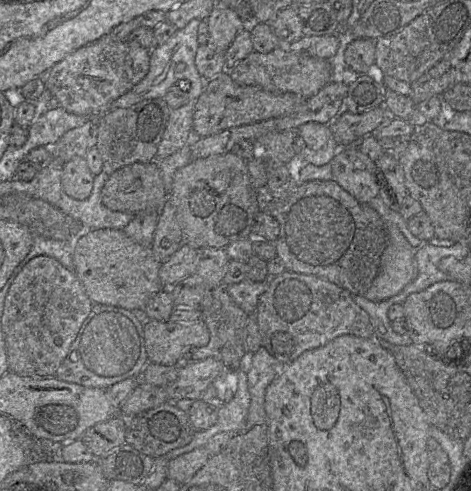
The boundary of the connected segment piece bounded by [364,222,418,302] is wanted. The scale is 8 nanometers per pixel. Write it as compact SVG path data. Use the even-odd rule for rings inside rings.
M386 222L388 244L382 254L381 267L364 297L380 302L400 293L418 273L413 248L399 228Z

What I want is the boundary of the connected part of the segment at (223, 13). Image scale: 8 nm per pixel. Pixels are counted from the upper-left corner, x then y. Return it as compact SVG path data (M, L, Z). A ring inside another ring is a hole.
M218 3L207 18L207 24L209 37L206 45L218 52L226 52L238 33L246 28L234 9Z

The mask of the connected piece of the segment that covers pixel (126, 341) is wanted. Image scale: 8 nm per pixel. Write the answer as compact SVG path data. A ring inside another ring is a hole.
M93 304L55 377L61 381L98 389L108 389L127 378L140 378L149 363L145 348L144 321L145 318L139 312Z

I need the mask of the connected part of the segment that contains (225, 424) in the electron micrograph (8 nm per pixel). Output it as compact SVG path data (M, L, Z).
M245 367L236 371L238 375L237 390L232 400L219 408L217 422L207 430L196 432L189 444L168 452L164 457L167 460L188 453L195 448L204 447L207 442L220 432L238 433L244 430L246 417L250 407L250 393L248 391L248 377Z

